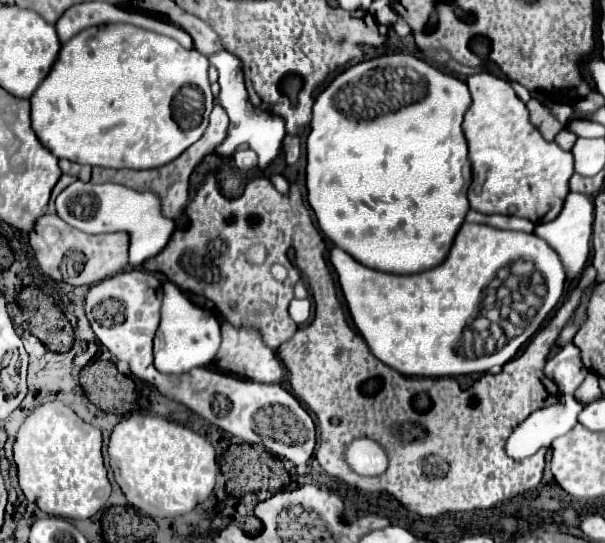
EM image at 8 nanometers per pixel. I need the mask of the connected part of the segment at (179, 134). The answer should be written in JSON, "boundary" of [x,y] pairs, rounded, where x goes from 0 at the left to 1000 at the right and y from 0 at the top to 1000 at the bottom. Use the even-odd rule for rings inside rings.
{"boundary":[[[212,42],[159,46],[132,57],[116,76],[102,79],[96,109],[79,142],[50,179],[53,190],[53,238],[66,263],[93,289],[106,289],[126,300],[165,304],[185,311],[255,311],[288,297],[307,278],[317,260],[327,260],[344,234],[340,212],[321,219],[317,234],[298,234],[284,219],[284,182],[304,157],[334,153],[334,171],[347,190],[344,109],[324,90],[304,90],[281,68],[255,57],[238,57]]]}

